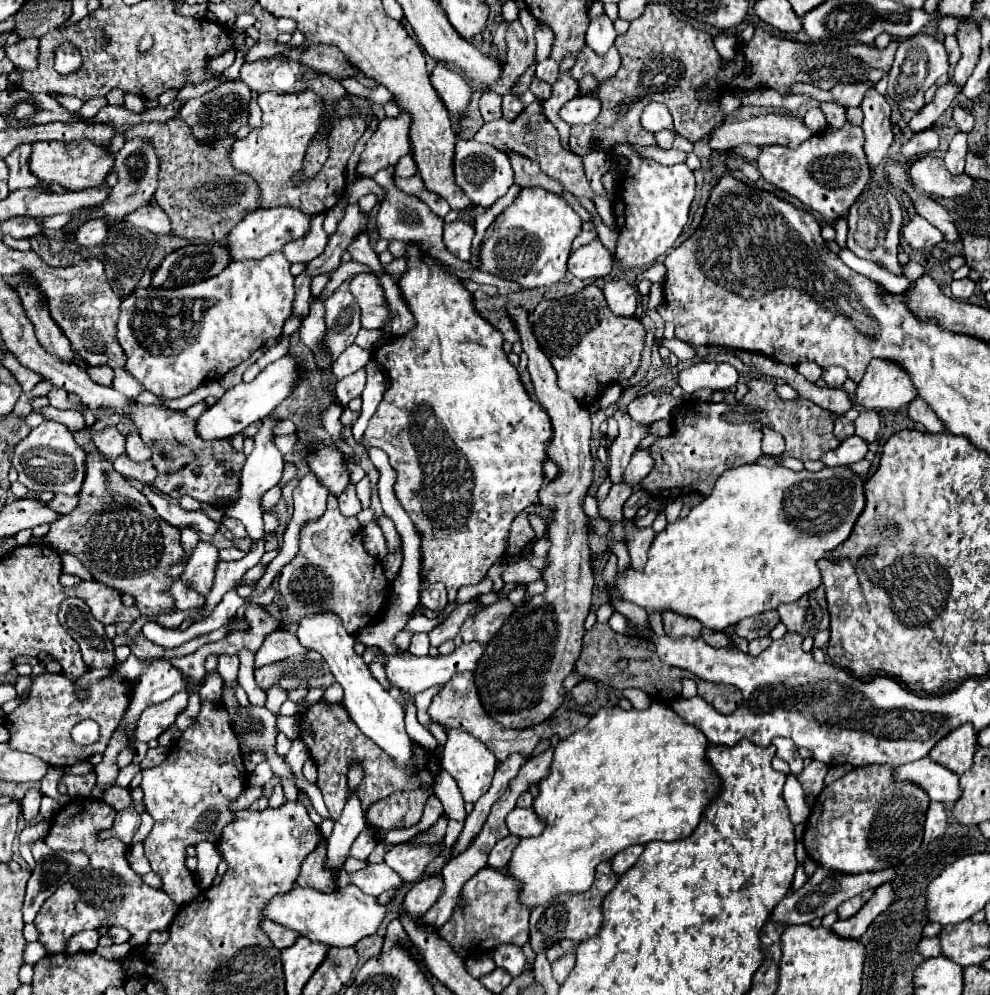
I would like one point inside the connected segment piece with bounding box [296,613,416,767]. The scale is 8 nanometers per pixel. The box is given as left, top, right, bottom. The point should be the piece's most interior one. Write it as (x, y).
(379, 716)

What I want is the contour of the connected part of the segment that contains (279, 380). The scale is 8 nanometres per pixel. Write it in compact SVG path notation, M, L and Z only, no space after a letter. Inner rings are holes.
M282 357L274 363L270 363L254 381L250 383L238 383L236 387L228 389L212 407L208 407L198 419L196 419L196 435L204 441L218 441L218 439L230 439L236 433L244 431L250 423L264 419L276 405L280 405L296 385L300 373L300 363L292 357Z

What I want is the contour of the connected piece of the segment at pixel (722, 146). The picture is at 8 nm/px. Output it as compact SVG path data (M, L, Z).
M768 113L768 115L760 115L748 121L738 121L738 123L722 123L720 127L716 127L710 133L708 145L712 151L728 151L732 147L738 147L742 143L752 143L752 145L782 145L788 149L796 149L802 141L806 141L808 137L812 137L812 131L806 129L806 125L790 115L776 115L776 113Z

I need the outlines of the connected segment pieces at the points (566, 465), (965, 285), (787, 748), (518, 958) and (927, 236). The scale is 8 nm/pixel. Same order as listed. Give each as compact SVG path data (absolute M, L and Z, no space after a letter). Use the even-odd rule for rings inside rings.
M510 305L508 313L516 321L522 349L528 355L528 371L530 379L534 385L534 395L538 403L546 409L550 423L552 423L552 437L550 443L546 445L548 459L558 465L558 475L540 489L540 505L550 509L550 523L548 523L548 533L546 539L550 541L550 551L546 555L546 567L542 569L542 581L546 583L546 591L540 595L532 595L526 599L502 625L498 635L486 645L484 655L478 661L478 667L474 671L476 677L476 689L480 695L480 701L488 715L500 723L506 729L524 729L530 725L538 725L546 721L564 701L564 687L562 681L574 671L574 663L580 655L582 649L582 637L584 637L584 619L590 611L590 601L592 601L592 587L594 587L594 577L592 577L592 557L590 557L590 529L588 529L588 517L582 509L582 501L592 485L592 469L594 461L590 455L590 413L584 407L578 407L576 399L558 389L556 385L556 375L554 369L550 367L548 357L540 351L538 341L534 339L530 331L530 321L528 313L522 311L520 307Z
M960 279L960 281L952 281L950 283L950 289L952 289L952 295L956 297L956 299L962 299L962 301L966 301L972 293L974 293L974 281L972 279Z
M778 737L778 739L774 739L772 743L776 745L776 755L790 765L792 775L800 775L802 769L804 769L804 761L802 761L802 757L798 755L798 749L796 749L794 741L792 741L792 739L784 739L784 737Z
M516 945L496 947L494 953L492 953L492 957L494 957L496 967L508 971L512 979L520 977L522 971L524 971L524 967L526 967L526 959L524 959L524 955L522 955L522 949L516 947Z
M914 215L914 219L904 225L902 235L904 235L906 243L908 243L912 249L934 247L934 245L938 245L940 241L944 241L944 235L942 235L932 223L928 223L928 221L926 221L924 217L920 217L920 215Z

